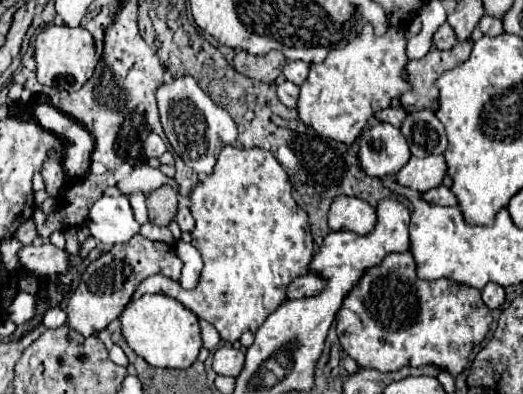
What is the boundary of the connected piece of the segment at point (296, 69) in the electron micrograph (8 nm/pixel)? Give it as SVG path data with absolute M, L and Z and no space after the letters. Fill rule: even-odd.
M297 60L297 62L287 62L287 64L285 64L285 70L283 70L285 78L287 78L289 82L293 82L293 84L301 84L301 82L307 78L307 72L309 72L309 64L305 64L305 62L301 62L301 60Z

